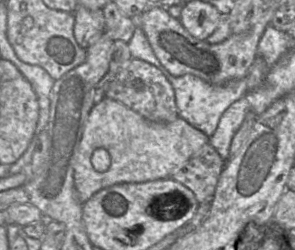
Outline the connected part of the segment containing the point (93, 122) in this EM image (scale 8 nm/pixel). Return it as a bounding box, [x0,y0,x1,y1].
[75,97,209,203]

